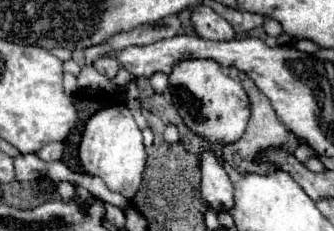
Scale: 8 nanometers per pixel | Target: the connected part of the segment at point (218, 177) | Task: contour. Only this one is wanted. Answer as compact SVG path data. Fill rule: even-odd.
M206 151L202 155L200 161L200 169L202 169L202 201L212 207L214 213L222 213L222 211L230 211L234 207L234 187L224 171L224 167L220 165L218 157L210 151Z

